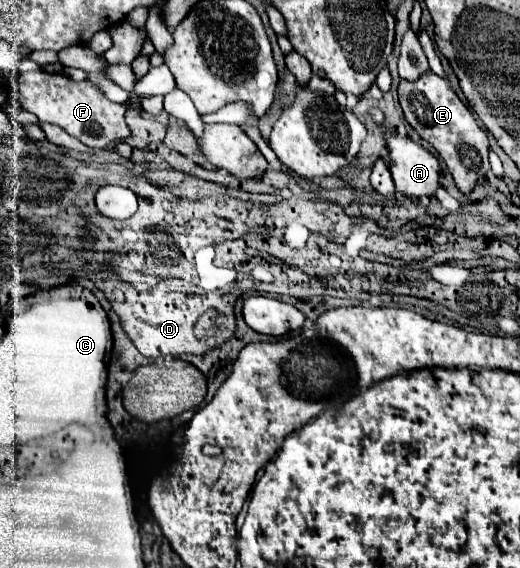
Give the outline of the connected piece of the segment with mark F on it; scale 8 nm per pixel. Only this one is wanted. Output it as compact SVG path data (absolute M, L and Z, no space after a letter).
M42 70L24 72L16 80L18 84L18 104L36 114L40 122L56 124L66 130L70 136L78 138L82 144L90 148L106 148L114 142L122 142L130 138L130 128L124 122L126 104L110 102L100 90L96 90L88 80L72 82L62 74L48 74Z

